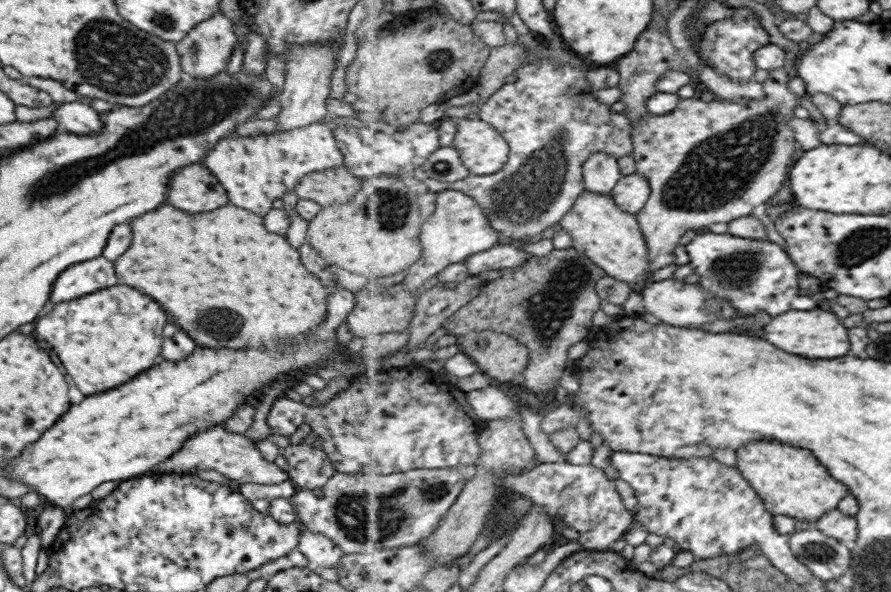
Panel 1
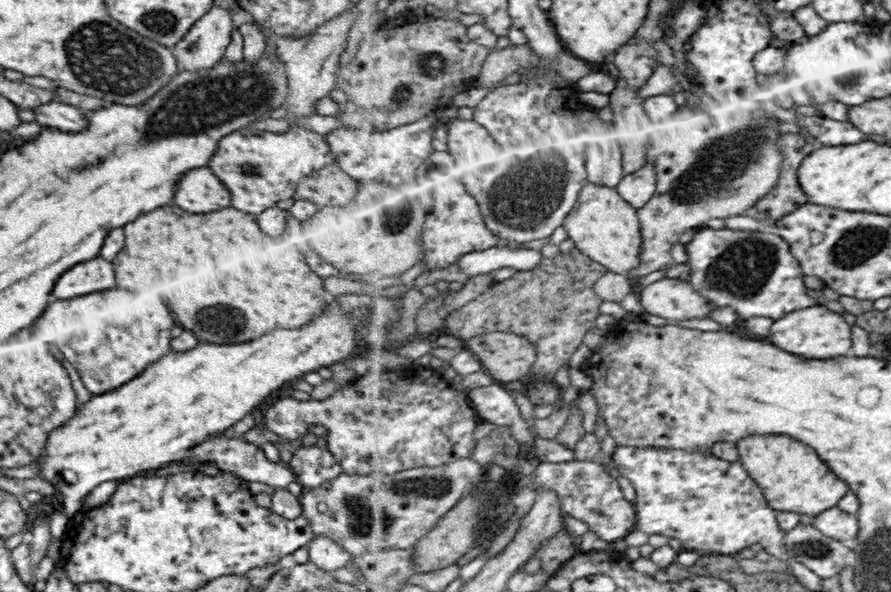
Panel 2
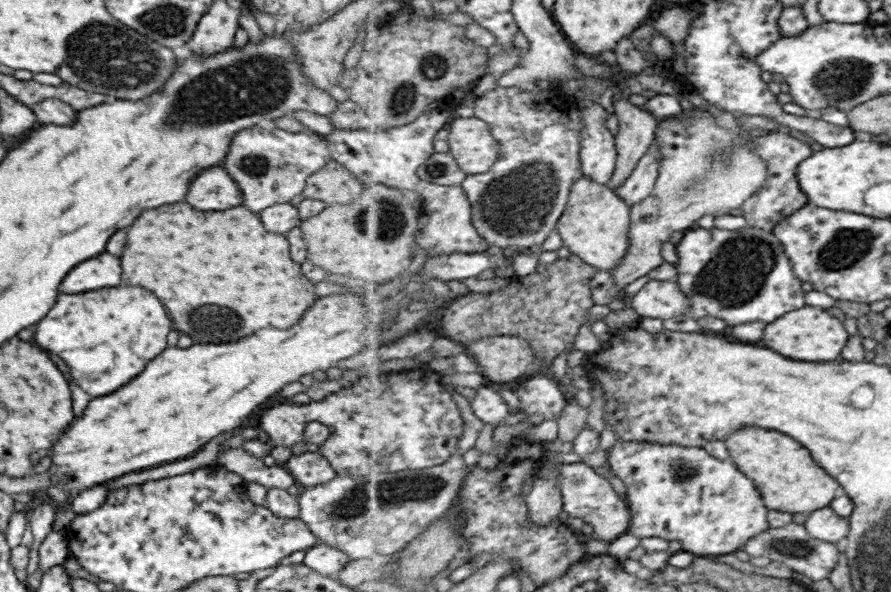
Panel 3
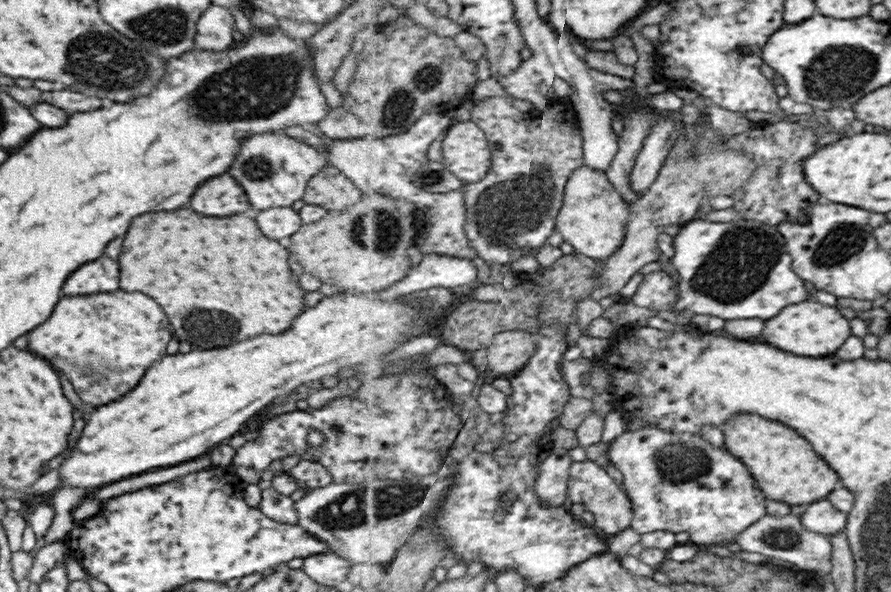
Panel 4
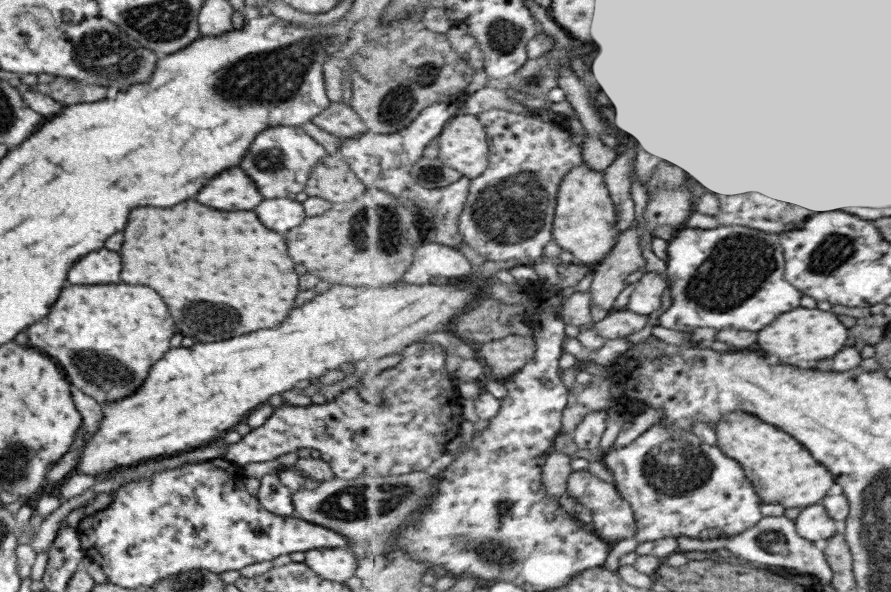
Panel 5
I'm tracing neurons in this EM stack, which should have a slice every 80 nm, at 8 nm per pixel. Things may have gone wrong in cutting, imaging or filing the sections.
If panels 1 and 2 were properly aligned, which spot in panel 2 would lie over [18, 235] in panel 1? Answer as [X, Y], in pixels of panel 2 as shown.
[14, 236]

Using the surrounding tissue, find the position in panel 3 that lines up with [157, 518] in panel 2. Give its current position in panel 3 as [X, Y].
[153, 519]

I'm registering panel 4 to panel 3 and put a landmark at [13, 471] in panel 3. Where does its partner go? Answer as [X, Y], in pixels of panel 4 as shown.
[11, 477]

